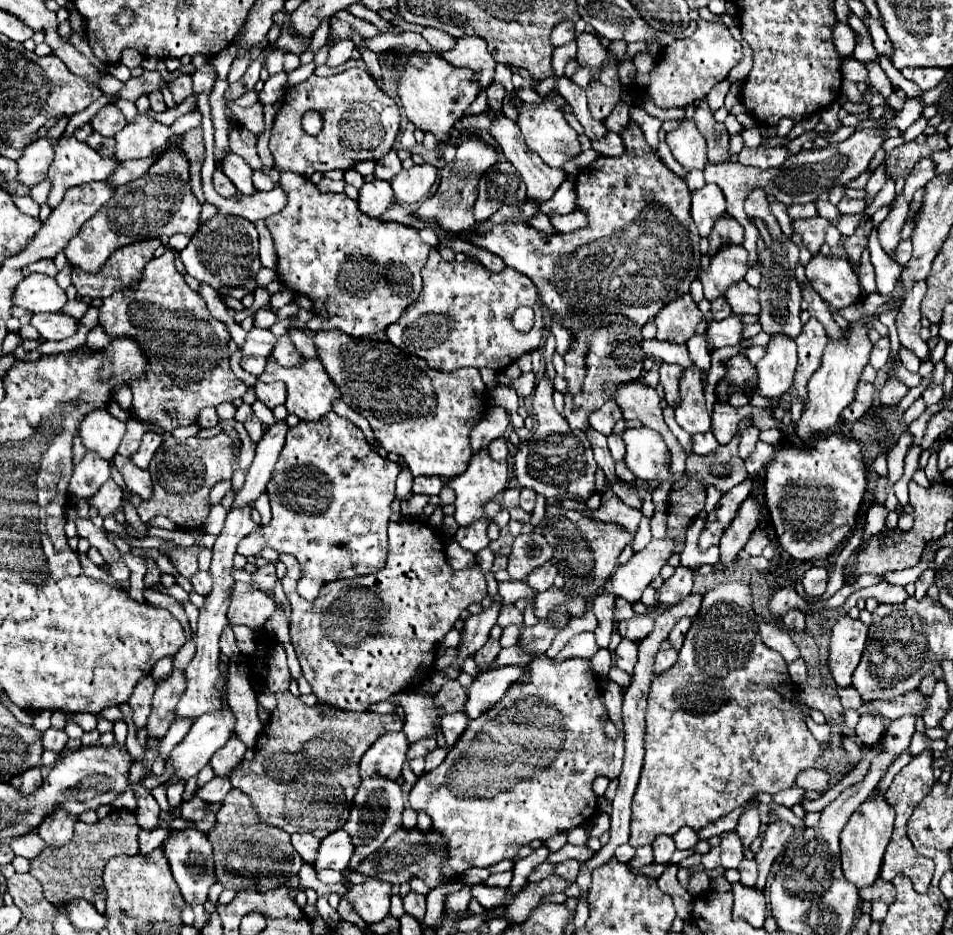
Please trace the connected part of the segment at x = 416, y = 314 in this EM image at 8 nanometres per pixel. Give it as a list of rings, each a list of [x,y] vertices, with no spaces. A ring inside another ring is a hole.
[[[432,251],[422,269],[422,279],[424,287],[418,301],[406,307],[400,321],[386,329],[386,339],[402,351],[412,351],[412,355],[424,359],[428,367],[446,373],[460,367],[490,367],[494,371],[504,371],[520,355],[540,347],[544,311],[538,289],[526,275],[510,267],[492,273],[472,259],[464,263],[446,263],[438,251]],[[522,305],[536,311],[536,323],[528,333],[512,325],[512,313]]]

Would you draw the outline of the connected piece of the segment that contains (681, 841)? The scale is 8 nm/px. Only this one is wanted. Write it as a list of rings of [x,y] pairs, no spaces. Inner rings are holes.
[[[682,827],[676,835],[674,835],[674,843],[678,849],[692,849],[698,843],[696,831],[690,827]]]

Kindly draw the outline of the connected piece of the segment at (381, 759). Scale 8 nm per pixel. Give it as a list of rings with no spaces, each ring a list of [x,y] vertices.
[[[404,731],[398,733],[386,733],[382,735],[362,757],[360,761],[360,775],[362,779],[370,777],[374,771],[378,771],[384,777],[400,779],[402,767],[408,759],[410,741]]]

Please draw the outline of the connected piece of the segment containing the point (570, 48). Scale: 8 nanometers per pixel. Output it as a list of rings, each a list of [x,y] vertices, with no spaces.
[[[568,43],[562,47],[556,47],[552,53],[552,69],[554,69],[554,77],[562,77],[564,75],[564,67],[566,63],[576,55],[576,43]]]

